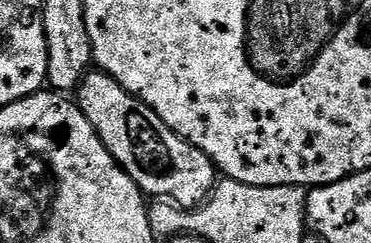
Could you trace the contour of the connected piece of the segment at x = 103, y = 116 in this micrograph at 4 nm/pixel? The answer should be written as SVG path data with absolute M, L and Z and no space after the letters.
M98 69L88 70L77 88L77 102L89 125L93 125L93 129L101 137L105 149L109 149L123 171L129 173L129 177L139 186L144 196L170 201L180 209L194 209L210 199L217 182L217 168L211 158L177 133L173 133L173 129L169 129L169 125L165 125L165 121L161 121L161 117L157 117L157 113L153 113L149 105L145 105L136 95L130 95L113 76Z

